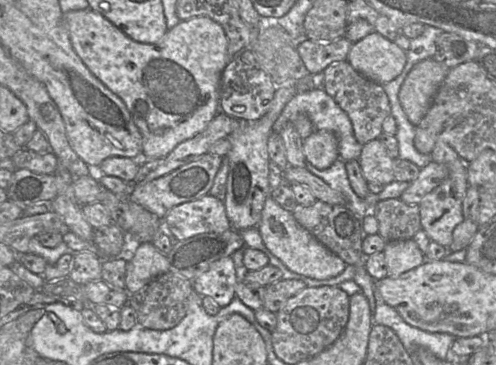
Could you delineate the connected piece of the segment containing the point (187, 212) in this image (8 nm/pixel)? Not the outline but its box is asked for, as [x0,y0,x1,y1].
[162,194,231,240]

